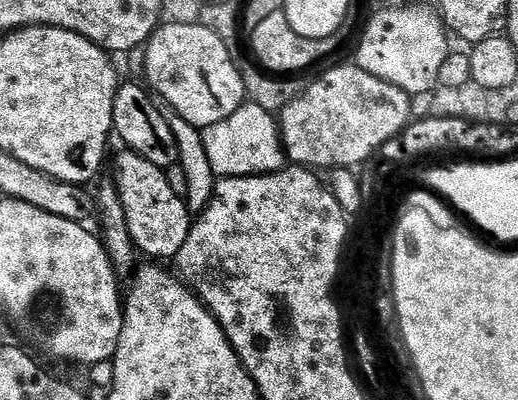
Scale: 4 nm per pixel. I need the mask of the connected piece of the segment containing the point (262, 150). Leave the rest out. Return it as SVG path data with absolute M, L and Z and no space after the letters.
M247 102L223 124L213 124L202 132L202 145L208 154L210 168L215 177L265 176L283 171L284 153L280 124L275 113L259 104Z

